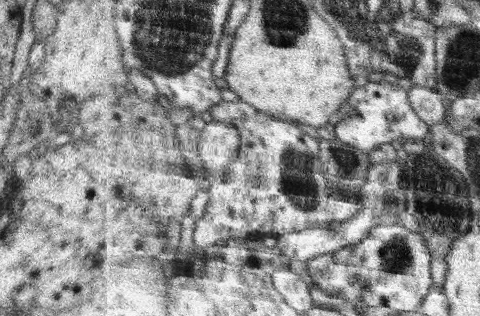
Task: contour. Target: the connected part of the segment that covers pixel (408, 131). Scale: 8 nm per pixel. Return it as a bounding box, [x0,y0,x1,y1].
[336,79,431,152]

